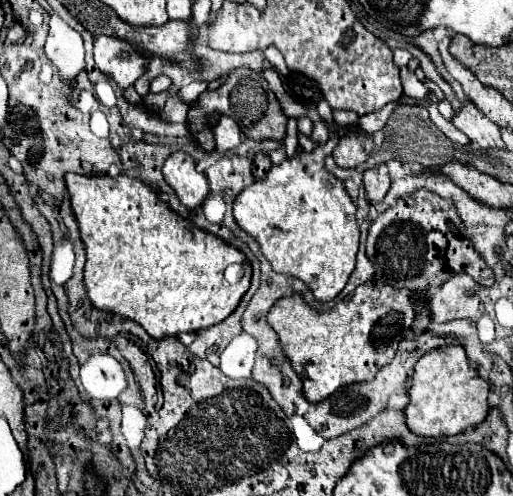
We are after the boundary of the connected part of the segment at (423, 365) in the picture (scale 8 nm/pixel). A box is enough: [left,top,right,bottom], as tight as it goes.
[406,345,490,437]

